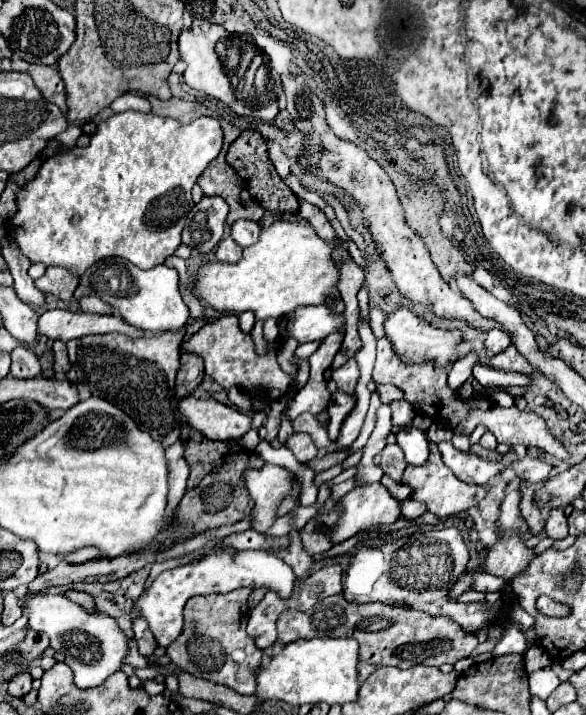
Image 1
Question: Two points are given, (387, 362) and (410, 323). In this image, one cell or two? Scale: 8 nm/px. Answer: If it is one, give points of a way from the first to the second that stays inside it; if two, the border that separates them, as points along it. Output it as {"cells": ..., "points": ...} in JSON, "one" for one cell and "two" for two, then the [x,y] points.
{"cells":"two","points":[[385,337],[389,338],[389,341],[392,342],[393,349],[396,351],[397,357],[401,358],[401,361],[420,363],[431,360],[433,363]]}

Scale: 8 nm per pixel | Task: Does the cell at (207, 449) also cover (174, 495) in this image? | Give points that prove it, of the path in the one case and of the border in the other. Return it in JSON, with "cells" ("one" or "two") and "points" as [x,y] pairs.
{"cells":"two","points":[[181,439],[184,447],[183,455],[186,459],[186,462],[189,464],[189,478],[187,481],[187,490]]}

